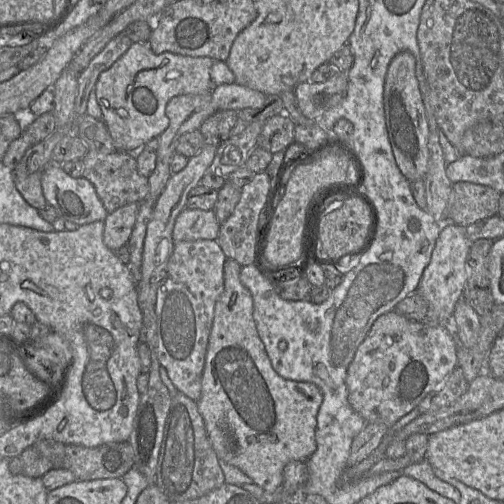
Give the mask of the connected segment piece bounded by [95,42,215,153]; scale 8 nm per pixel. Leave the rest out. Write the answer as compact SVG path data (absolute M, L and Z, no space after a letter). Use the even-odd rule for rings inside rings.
M148 42L132 43L130 48L120 58L118 58L110 68L100 73L95 85L97 101L103 114L103 122L105 123L117 150L125 151L129 153L136 153L149 140L151 140L154 137L159 137L169 126L169 118L166 115L166 106L168 101L172 99L174 96L186 95L186 94L204 94L211 92L213 87L215 86L214 83L212 82L210 75L210 69L211 66L213 65L213 62L214 60L210 57L192 57L192 56L174 54L171 52L163 52L159 55L156 55L151 50Z

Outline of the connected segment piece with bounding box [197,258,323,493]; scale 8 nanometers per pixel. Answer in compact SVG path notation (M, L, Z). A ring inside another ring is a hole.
M227 258L224 263L224 290L218 298L214 310L214 319L208 342L206 362L202 375L202 389L200 399L197 401L198 409L202 415L208 437L219 460L239 468L248 475L255 484L259 485L268 493L275 493L281 490L283 483L283 470L286 464L291 461L307 461L316 451L316 427L317 414L323 401L323 394L318 386L311 382L288 380L281 377L273 368L270 358L266 352L265 345L261 340L255 320L253 318L253 298L250 291L240 280L242 266L235 260Z

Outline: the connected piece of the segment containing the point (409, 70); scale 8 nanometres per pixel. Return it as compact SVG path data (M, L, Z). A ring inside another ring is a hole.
M399 52L388 66L383 92L388 138L396 164L408 181L424 178L430 157L428 124L415 67L416 59L411 52Z

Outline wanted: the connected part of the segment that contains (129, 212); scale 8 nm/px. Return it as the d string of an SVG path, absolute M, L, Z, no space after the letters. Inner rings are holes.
M131 203L108 213L104 220L103 241L111 250L127 245L136 222L139 203Z

